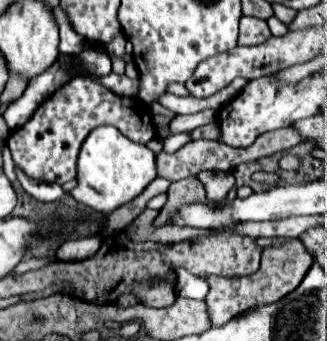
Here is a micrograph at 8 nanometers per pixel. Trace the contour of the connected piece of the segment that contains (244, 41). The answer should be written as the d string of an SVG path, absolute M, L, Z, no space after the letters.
M242 17L240 19L240 35L238 45L260 45L272 37L264 19L258 17Z

